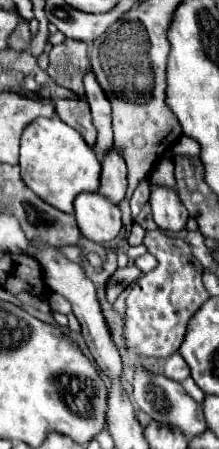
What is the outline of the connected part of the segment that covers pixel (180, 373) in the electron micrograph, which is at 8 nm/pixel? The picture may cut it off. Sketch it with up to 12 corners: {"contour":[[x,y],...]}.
{"contour":[[180,354],[164,360],[164,376],[170,380],[186,380],[190,368]]}

